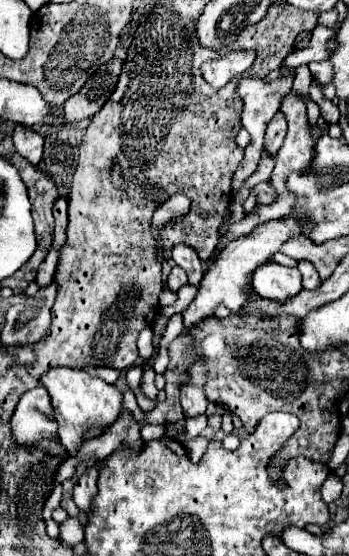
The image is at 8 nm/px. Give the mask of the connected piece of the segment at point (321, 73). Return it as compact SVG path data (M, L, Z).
M329 60L310 62L308 67L319 83L324 81L325 84L329 84L332 81L333 68Z

